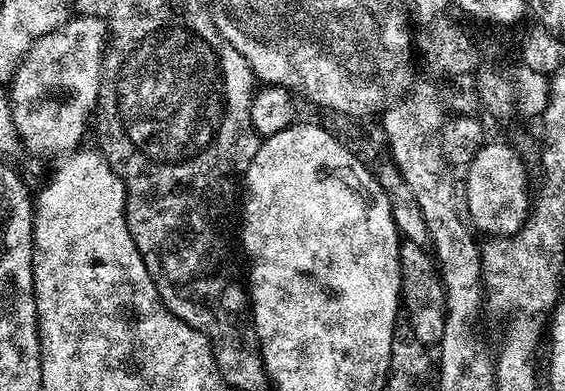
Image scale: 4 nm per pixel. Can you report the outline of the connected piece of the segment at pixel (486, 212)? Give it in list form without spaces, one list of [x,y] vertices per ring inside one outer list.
[[[506,141],[483,143],[476,157],[472,157],[469,167],[465,168],[464,175],[464,211],[473,230],[478,233],[483,231],[483,236],[486,237],[515,235],[530,215],[532,190],[526,178],[525,167],[510,144]]]

